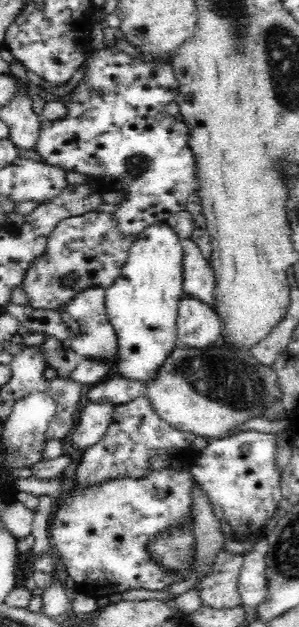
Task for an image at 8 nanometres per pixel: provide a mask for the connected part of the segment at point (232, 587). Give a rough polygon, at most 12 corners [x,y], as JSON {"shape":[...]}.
{"shape":[[223,549],[194,587],[202,607],[242,603],[243,554]]}

